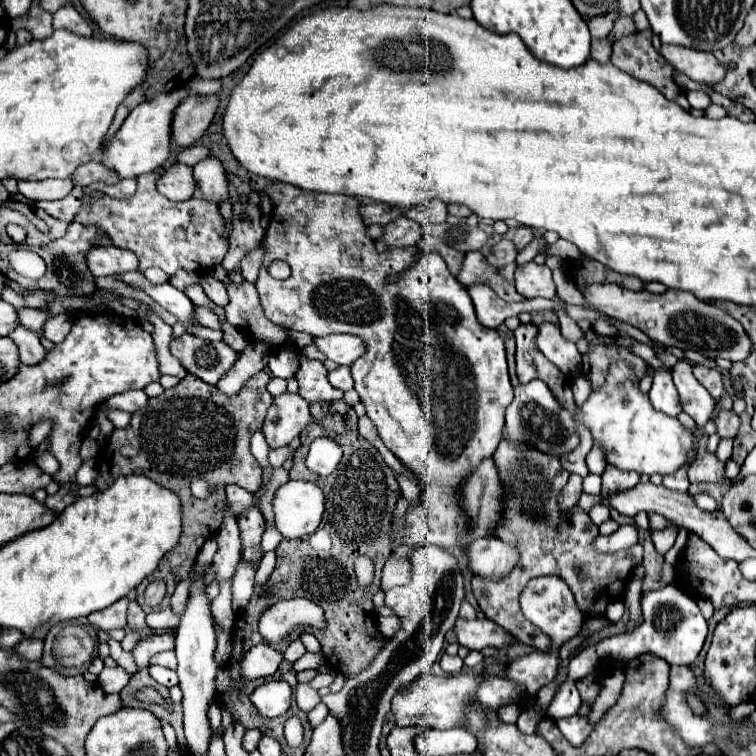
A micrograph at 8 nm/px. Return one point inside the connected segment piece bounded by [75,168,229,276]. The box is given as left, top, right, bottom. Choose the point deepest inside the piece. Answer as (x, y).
(170, 235)

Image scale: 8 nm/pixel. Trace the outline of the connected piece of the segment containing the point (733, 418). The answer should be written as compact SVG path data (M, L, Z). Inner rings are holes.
M719 408L719 418L715 420L715 424L717 424L717 434L721 438L733 438L739 428L739 416L733 410Z

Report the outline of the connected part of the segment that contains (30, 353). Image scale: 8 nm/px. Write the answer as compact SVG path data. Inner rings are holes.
M19 326L15 332L9 334L11 340L19 346L19 354L21 354L21 362L31 366L31 364L39 364L45 358L45 348L39 342L39 336L31 330L27 330L25 326Z

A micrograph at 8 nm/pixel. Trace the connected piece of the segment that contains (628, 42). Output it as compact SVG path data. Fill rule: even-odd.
M651 30L613 42L611 64L637 80L653 84L667 100L675 100L681 108L685 108L685 94L671 78L671 64L653 48Z

